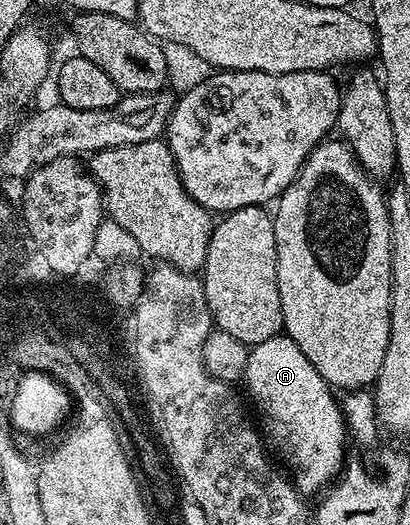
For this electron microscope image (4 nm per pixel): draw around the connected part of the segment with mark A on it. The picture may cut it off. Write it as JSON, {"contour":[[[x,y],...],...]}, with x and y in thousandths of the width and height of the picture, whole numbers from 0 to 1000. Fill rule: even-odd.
{"contour":[[[693,638],[663,642],[610,663],[593,733],[607,739],[607,749],[627,770],[627,787],[637,792],[632,817],[654,853],[685,869],[683,884],[710,903],[724,937],[737,943],[780,941],[829,903],[846,861],[841,789],[832,783],[815,743],[788,722],[788,714],[778,714],[778,707],[759,699],[749,676],[739,676],[720,651]]]}

